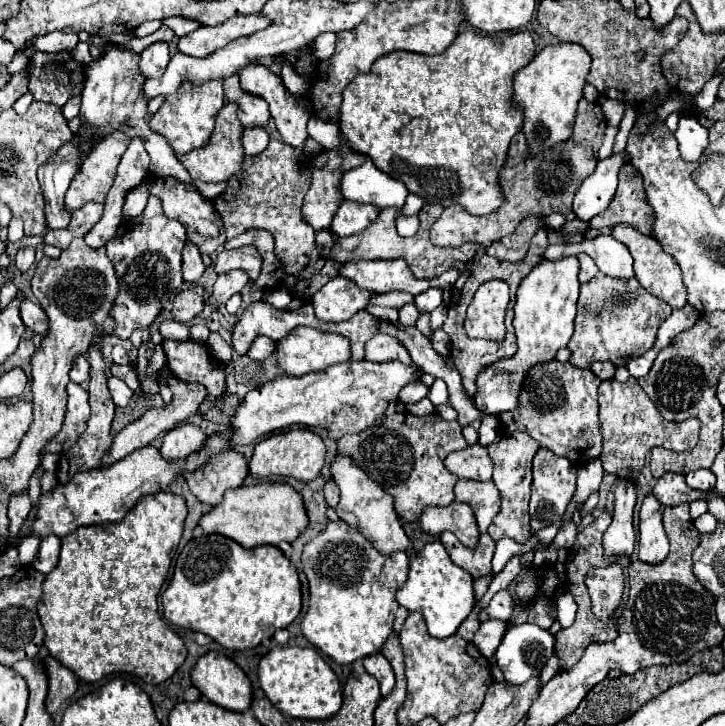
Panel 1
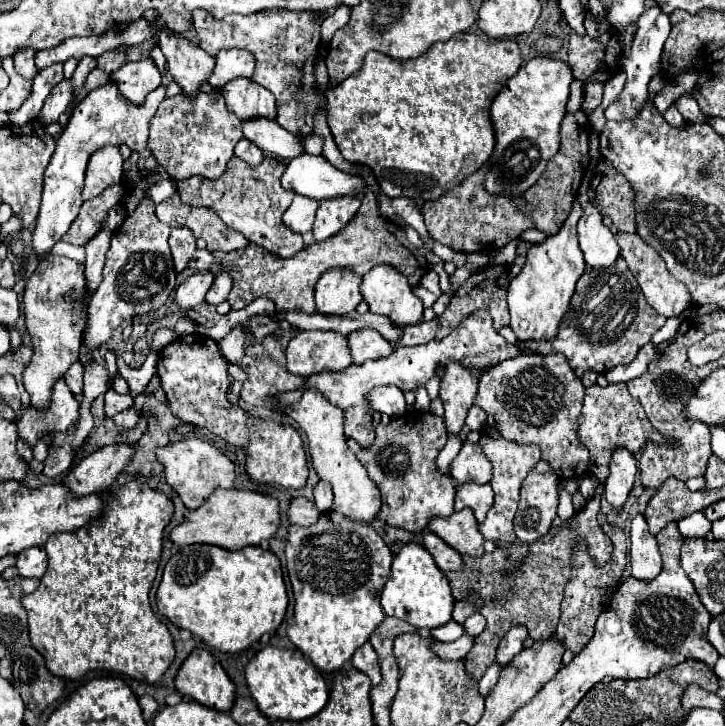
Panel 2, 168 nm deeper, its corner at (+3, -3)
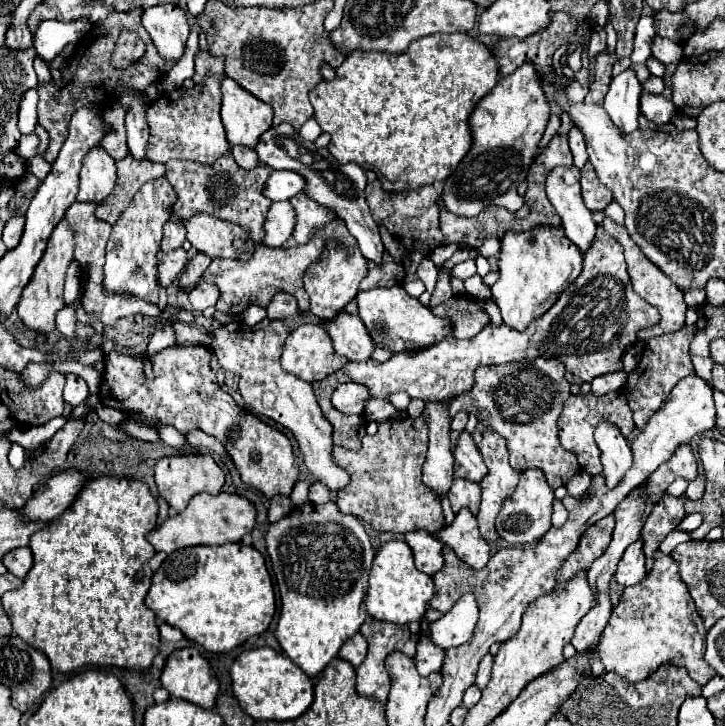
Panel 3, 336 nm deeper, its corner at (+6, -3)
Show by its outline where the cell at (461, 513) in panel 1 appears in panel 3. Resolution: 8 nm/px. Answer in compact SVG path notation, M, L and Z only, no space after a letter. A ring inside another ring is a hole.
M463 508L459 514L455 514L453 524L441 528L437 538L445 546L453 548L455 554L475 570L481 570L489 560L489 544L481 538L477 520L469 508Z

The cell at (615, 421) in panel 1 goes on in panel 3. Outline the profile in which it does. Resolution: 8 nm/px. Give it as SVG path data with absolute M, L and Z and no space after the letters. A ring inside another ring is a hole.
M623 390L607 392L605 396L595 396L593 392L571 396L565 402L565 408L563 408L561 420L559 420L559 440L561 440L563 448L573 452L577 456L581 468L591 476L597 476L597 474L603 472L603 464L599 460L599 448L597 448L597 444L593 440L593 432L601 422L615 424L625 438L631 438L631 434L635 430L635 422L633 422L633 412L631 412L631 408L627 404L627 396L625 396Z

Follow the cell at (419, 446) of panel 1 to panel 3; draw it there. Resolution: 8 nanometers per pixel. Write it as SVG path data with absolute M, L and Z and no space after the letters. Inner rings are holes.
M423 416L419 418L391 418L379 422L375 436L365 436L359 452L343 446L333 448L333 460L351 474L351 486L337 494L337 506L343 514L353 514L371 524L375 530L385 532L413 532L427 530L439 532L445 526L441 498L435 490L427 488L421 480L421 468L427 454L429 426Z

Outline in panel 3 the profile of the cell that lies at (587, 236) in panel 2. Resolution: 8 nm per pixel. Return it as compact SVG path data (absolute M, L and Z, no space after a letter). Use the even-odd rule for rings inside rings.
M557 166L547 176L547 198L563 220L565 236L581 252L587 252L595 240L597 222L593 220L593 212L583 204L579 178L581 172L575 166Z

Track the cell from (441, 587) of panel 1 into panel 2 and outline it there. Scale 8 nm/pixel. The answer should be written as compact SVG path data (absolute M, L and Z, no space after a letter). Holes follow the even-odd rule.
M410 542L394 554L392 572L380 594L380 606L384 608L386 616L400 618L420 630L430 630L436 626L444 626L452 620L450 614L454 608L454 600L444 572L434 564L428 550L420 544Z

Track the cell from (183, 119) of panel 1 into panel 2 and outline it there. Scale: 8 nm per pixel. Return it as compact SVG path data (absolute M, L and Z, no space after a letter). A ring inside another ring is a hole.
M166 24L164 36L158 38L158 46L166 56L174 82L182 88L184 94L198 94L200 84L206 82L214 70L214 58L208 56L194 40L172 32Z

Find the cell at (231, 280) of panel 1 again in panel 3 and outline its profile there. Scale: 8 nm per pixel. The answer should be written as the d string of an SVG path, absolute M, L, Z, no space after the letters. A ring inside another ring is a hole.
M201 282L193 292L189 292L189 302L197 312L203 312L209 306L215 306L217 300L219 300L219 288L215 288L215 284L209 284L209 282Z

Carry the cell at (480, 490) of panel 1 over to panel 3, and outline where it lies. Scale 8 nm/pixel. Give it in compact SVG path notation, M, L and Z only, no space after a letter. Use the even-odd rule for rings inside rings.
M453 480L453 486L449 490L449 500L455 514L461 508L469 508L473 514L477 514L481 506L481 486L469 480Z

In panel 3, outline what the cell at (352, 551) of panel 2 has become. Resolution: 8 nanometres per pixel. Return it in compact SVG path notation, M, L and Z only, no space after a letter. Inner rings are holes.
M311 502L295 506L295 510L287 518L269 526L265 540L281 594L281 614L275 636L283 652L305 674L317 676L325 670L325 664L329 664L339 654L341 646L359 632L361 624L367 618L363 598L369 586L369 570L375 560L375 550L359 518L351 514L341 514L337 504L333 502L325 506L315 506Z

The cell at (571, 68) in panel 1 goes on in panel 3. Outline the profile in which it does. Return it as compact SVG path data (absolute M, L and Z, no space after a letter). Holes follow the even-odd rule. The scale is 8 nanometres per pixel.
M523 64L513 74L501 78L471 114L473 148L455 168L453 176L445 180L445 206L459 216L477 216L485 204L497 204L505 206L509 212L517 212L523 206L519 186L527 178L533 156L545 134L549 114L549 100L533 64Z

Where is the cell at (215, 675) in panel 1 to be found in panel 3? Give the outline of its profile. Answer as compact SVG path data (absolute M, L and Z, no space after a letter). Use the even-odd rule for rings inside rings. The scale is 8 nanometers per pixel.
M193 646L175 650L167 658L161 684L171 696L207 710L215 708L219 696L219 680L215 678L211 664Z

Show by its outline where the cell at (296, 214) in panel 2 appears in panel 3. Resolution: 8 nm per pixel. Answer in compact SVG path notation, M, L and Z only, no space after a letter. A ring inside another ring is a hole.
M273 202L269 208L269 216L265 218L265 246L279 248L285 244L285 240L293 234L293 228L297 224L297 214L291 202Z

